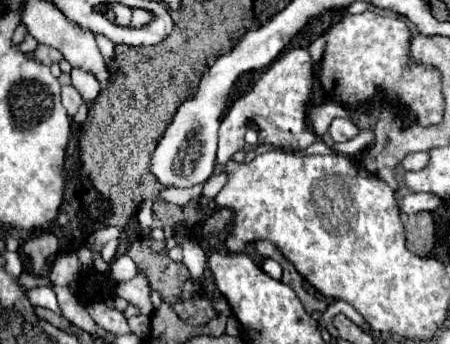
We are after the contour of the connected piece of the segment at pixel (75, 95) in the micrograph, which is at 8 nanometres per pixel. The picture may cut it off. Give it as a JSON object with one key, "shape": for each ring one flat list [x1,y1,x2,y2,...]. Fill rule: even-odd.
{"shape":[[64,85,62,87,62,103,64,103,68,115,72,117,84,105,84,99,82,99,82,95,78,93,78,89,74,85]]}

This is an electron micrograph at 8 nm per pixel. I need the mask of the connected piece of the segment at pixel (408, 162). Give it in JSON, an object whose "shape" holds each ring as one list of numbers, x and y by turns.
{"shape":[[410,153,402,159,402,167,406,171,420,171,422,167,426,167,428,163,428,155,426,153]]}

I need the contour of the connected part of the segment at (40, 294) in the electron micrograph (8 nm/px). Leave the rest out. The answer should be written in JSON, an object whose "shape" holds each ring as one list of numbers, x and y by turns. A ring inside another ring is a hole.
{"shape":[[38,287,38,289,32,289,26,293,30,303,32,305,40,305,40,307,46,307,46,309,52,309,52,311,60,311,59,304,57,301,52,287]]}

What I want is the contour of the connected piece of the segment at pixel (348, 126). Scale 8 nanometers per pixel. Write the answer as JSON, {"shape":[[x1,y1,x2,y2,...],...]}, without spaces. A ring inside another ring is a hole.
{"shape":[[334,119,328,127,328,133,334,143,344,143,358,135,358,127,350,119]]}

